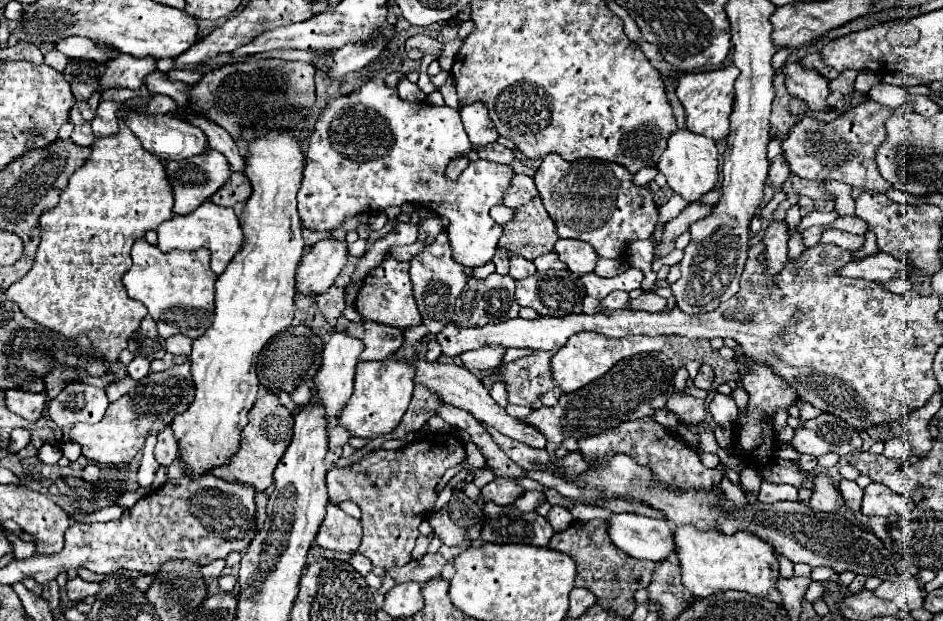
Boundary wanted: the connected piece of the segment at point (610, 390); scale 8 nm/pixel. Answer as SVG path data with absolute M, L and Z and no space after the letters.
M638 354L632 356L620 364L616 364L608 374L602 378L586 384L584 388L562 394L558 398L558 404L552 408L542 406L540 410L532 410L526 418L522 418L526 424L534 426L544 434L548 442L560 444L562 440L574 436L596 436L608 428L618 426L626 420L638 420L644 416L654 416L654 410L650 406L650 398L664 392L664 388L670 388L670 380L674 378L674 370L670 368L670 360L666 354Z

